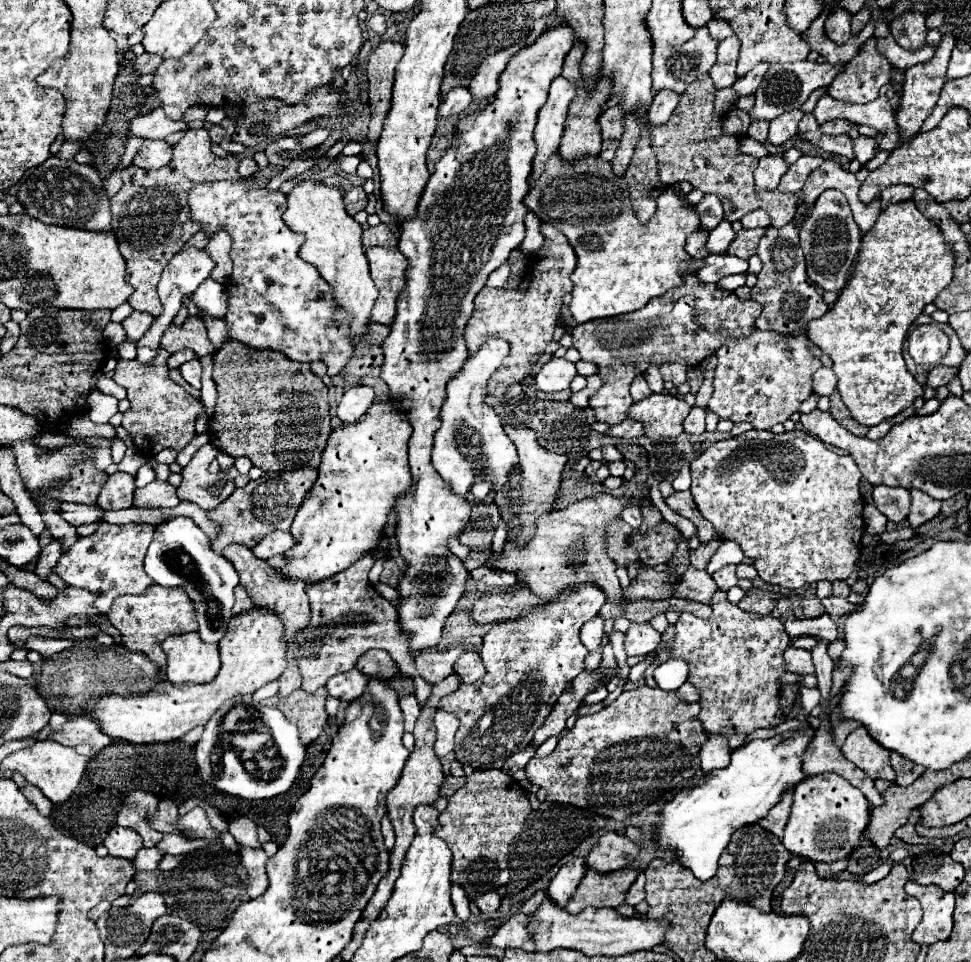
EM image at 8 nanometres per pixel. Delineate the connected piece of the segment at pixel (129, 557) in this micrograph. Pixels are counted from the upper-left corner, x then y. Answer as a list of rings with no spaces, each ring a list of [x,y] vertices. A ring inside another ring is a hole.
[[[100,524],[100,528],[86,538],[80,538],[74,548],[66,554],[62,554],[56,562],[54,572],[66,582],[66,584],[78,584],[78,588],[100,592],[96,610],[100,614],[106,614],[112,608],[112,602],[116,596],[122,594],[144,594],[154,582],[144,572],[144,556],[148,550],[148,544],[152,542],[154,528],[148,524]]]

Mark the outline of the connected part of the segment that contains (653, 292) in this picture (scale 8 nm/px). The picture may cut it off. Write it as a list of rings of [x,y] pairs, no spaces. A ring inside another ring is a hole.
[[[556,150],[546,162],[544,174],[538,180],[534,180],[530,174],[528,184],[530,184],[530,190],[524,198],[526,208],[532,210],[542,222],[560,228],[576,252],[578,264],[570,276],[574,282],[570,312],[578,324],[584,324],[588,320],[598,320],[598,318],[610,318],[616,314],[626,314],[630,310],[634,312],[644,304],[648,304],[648,300],[660,294],[666,294],[670,288],[682,284],[678,266],[684,260],[692,262],[692,258],[684,252],[684,242],[692,232],[700,228],[700,220],[694,206],[690,206],[690,202],[680,198],[674,186],[670,186],[670,190],[666,190],[658,198],[658,208],[654,216],[646,224],[642,224],[638,222],[632,210],[624,178],[616,176],[612,170],[612,164],[604,162],[600,156],[584,156],[584,158],[566,162]]]

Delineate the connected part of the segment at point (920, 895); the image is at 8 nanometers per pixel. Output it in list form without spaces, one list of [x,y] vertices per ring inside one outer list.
[[[916,882],[906,884],[906,892],[920,900],[924,918],[912,934],[916,944],[934,944],[946,940],[952,932],[954,892],[944,892],[938,886],[920,886]]]

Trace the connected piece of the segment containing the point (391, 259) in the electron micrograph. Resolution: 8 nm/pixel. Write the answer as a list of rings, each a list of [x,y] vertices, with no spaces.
[[[368,248],[366,258],[370,264],[370,276],[378,288],[378,298],[370,312],[370,320],[390,326],[396,314],[398,292],[406,284],[404,254],[398,248]]]

